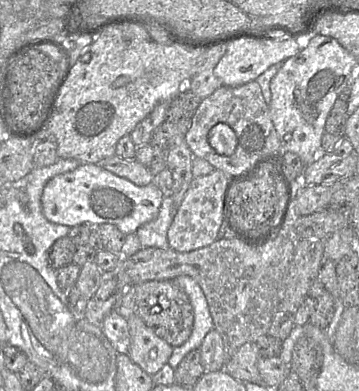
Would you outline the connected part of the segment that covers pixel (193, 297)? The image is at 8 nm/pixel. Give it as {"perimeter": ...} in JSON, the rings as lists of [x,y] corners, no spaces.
{"perimeter":[[[178,276],[172,282],[181,288],[188,296],[193,308],[194,323],[188,340],[173,348],[168,363],[173,369],[192,350],[200,348],[206,334],[214,328],[213,319],[208,307],[206,297],[199,284],[189,276]]]}

